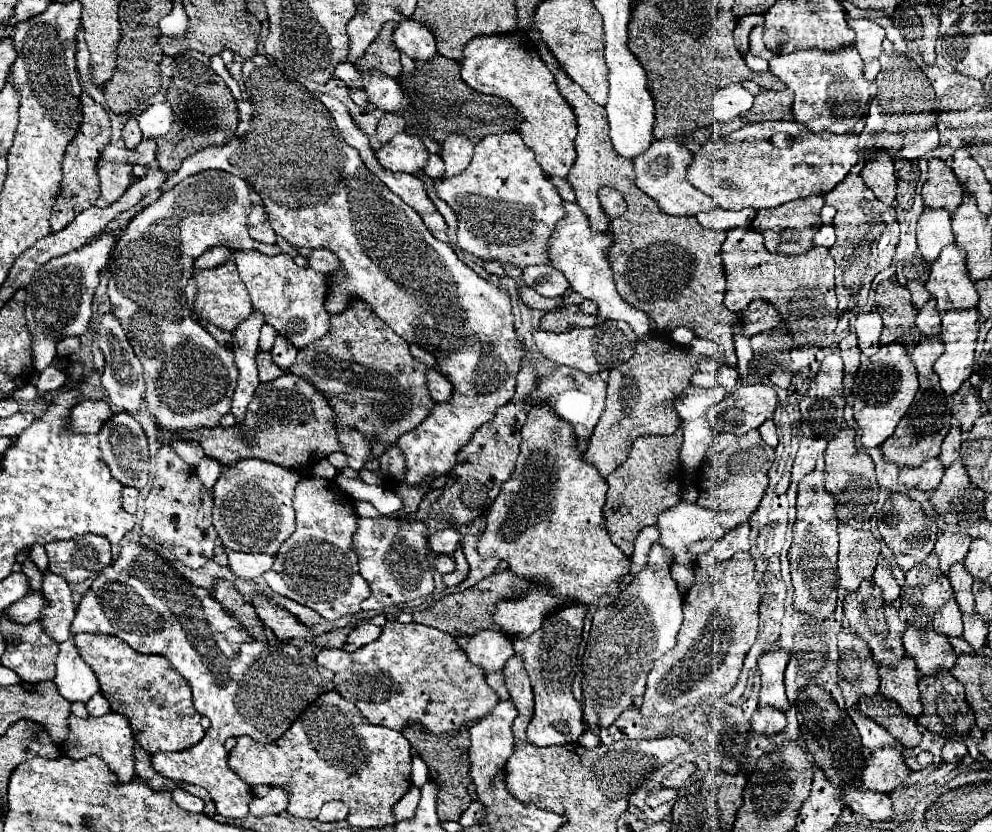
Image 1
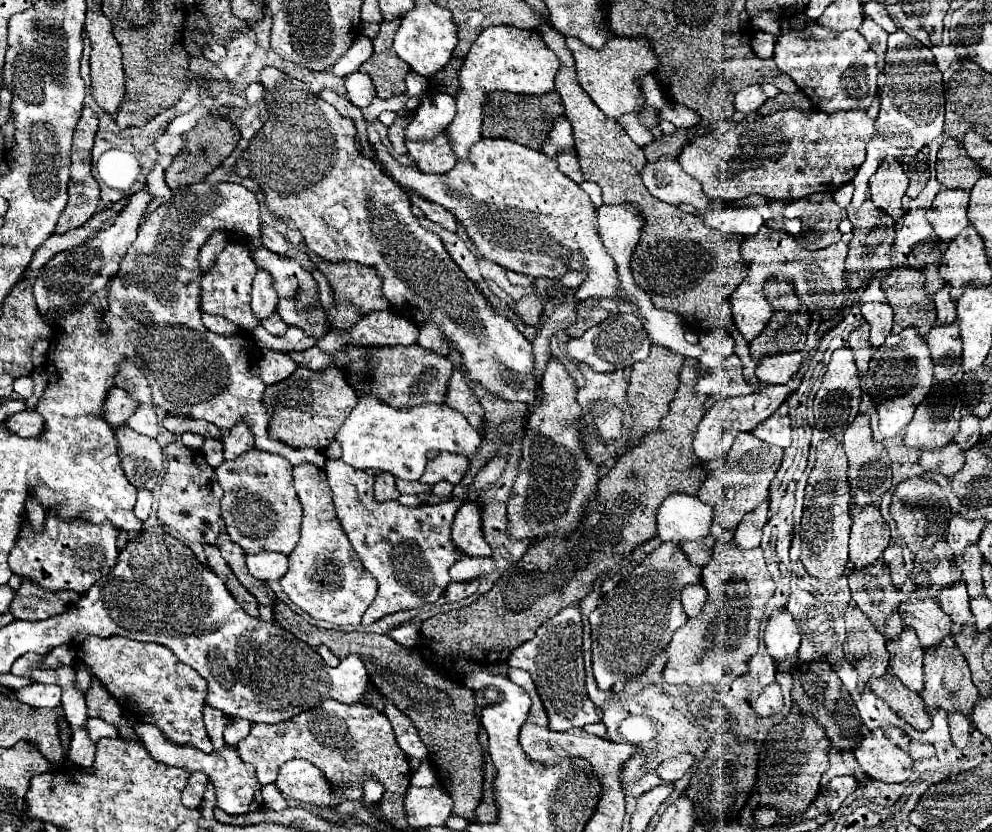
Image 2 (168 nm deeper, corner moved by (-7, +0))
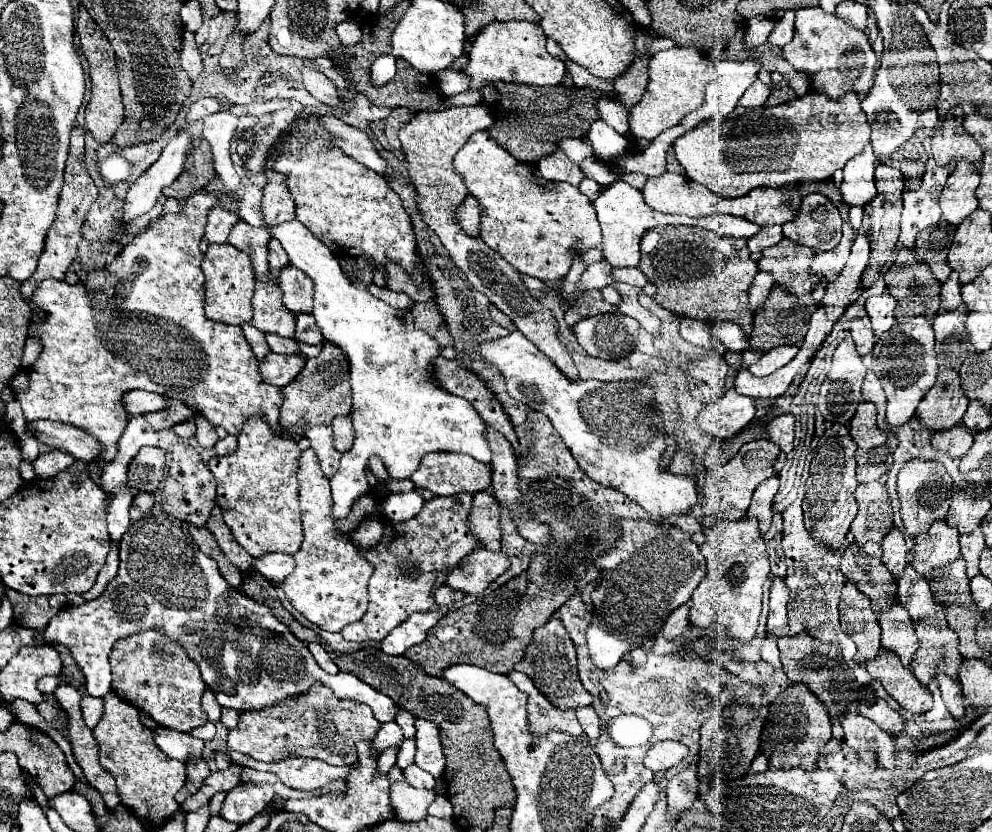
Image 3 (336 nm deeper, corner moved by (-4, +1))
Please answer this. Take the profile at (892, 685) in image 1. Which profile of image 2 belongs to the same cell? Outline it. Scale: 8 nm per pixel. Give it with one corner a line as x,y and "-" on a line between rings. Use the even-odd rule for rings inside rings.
904,625
900,637
888,639
886,647
890,651
890,673
894,673
908,689
920,693
924,689
924,675
922,675
924,649
916,633

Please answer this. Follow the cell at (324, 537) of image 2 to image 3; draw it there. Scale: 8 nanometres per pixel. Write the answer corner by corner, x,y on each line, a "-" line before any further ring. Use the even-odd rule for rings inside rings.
311,448
303,450
299,458
297,480
305,540
295,554
297,566
285,578
283,590
293,608
299,610
311,624
329,632
341,632
347,624
361,620
367,610
367,582
373,574
373,566
359,556
357,548
345,534
337,532
329,480
325,480

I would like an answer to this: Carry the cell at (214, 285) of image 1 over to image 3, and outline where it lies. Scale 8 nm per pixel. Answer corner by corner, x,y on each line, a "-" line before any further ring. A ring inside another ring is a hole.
209,244
209,250
203,256
201,270
205,274
205,316
223,322
241,326
253,318
251,298
255,290
255,276
251,268
251,260
231,244

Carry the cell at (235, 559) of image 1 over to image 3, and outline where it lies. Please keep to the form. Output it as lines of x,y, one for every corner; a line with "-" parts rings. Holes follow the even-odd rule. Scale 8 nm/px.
265,554
255,558
253,568
269,582
283,582
295,568
295,560
289,554

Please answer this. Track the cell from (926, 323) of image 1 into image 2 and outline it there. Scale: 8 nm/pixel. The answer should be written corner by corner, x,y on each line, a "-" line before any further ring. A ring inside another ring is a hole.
946,285
934,295
934,303
938,311
938,323
948,325
956,321
956,303
950,299
950,285

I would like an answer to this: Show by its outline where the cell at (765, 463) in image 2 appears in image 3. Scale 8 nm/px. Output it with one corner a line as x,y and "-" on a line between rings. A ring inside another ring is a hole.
753,440
739,448
739,452
723,466
715,470
707,470
705,484
701,488
703,494
703,516
717,516
723,520
741,520
747,514
751,504
751,496
755,488
773,476
773,464
779,456
779,448
769,440

